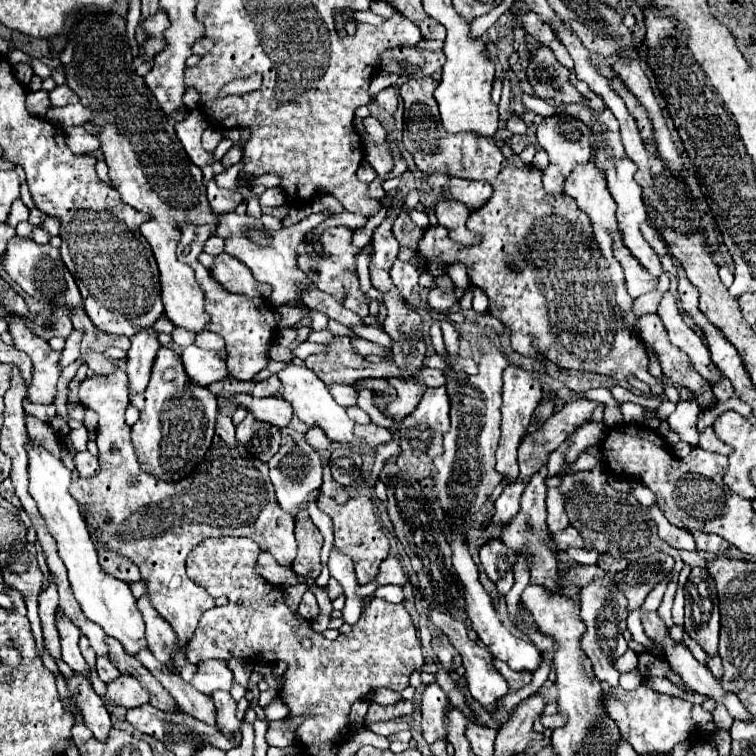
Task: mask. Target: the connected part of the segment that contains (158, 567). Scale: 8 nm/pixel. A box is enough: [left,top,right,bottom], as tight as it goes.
[71,369,297,659]

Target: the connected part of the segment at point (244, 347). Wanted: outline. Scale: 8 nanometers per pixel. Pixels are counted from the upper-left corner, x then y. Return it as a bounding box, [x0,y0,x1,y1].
[181,225,277,381]

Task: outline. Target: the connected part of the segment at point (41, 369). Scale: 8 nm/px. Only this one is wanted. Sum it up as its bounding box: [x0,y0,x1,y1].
[9,317,61,403]

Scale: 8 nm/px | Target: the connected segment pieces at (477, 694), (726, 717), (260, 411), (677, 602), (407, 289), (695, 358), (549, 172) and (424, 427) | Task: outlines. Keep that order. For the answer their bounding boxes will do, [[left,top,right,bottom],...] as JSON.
[[423,599,507,707],[713,705,733,729],[229,393,293,427],[672,585,685,627],[391,261,419,301],[657,291,719,383],[542,165,563,195],[397,387,449,479]]

